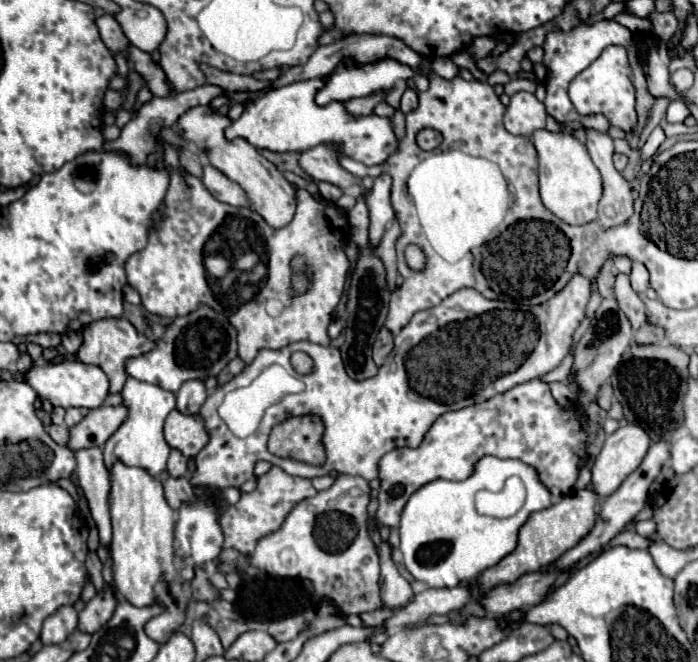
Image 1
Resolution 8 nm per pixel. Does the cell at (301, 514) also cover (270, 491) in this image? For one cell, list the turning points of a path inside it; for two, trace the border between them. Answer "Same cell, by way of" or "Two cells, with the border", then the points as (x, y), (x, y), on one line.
Two cells, with the border (223, 548), (237, 549), (243, 554), (252, 553), (256, 548), (256, 543), (262, 537), (280, 529), (290, 511), (304, 499), (314, 497), (317, 491)

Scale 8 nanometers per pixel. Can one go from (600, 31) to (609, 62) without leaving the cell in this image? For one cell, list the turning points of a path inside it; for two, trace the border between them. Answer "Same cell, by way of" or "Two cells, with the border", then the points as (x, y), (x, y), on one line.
Two cells, with the border (578, 113), (568, 95), (572, 79), (575, 79), (576, 75), (584, 71), (592, 61), (599, 58), (600, 53), (606, 47), (624, 46), (628, 49)

